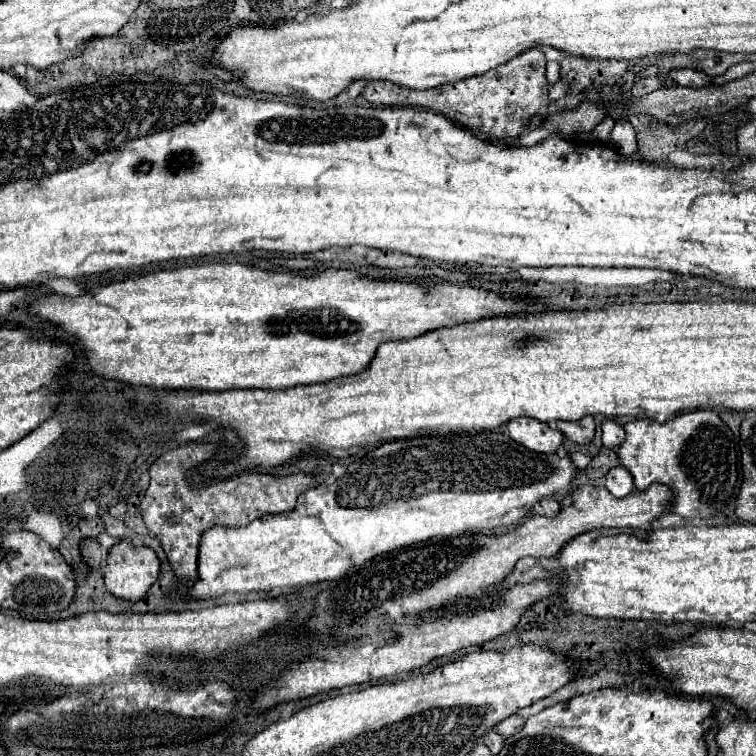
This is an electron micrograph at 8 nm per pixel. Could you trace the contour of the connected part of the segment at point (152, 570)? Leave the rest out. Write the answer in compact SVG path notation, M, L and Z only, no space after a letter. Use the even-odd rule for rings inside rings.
M125 540L117 542L107 556L103 570L105 588L123 600L139 600L149 586L157 582L159 558L147 546L133 546Z

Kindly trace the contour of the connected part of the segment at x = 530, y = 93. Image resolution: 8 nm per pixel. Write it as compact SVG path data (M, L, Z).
M529 48L517 54L513 60L473 78L465 78L455 84L443 84L429 90L409 90L409 88L395 88L395 84L367 84L361 92L369 104L375 106L419 106L433 112L439 112L451 118L455 124L479 132L481 136L491 138L511 138L523 132L529 118L535 116L543 106L547 106L547 78L545 78L545 56L537 48Z

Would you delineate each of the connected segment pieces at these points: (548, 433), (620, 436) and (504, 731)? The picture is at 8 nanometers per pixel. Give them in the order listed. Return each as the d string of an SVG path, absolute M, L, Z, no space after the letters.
M513 418L507 422L507 430L515 442L533 452L553 454L563 444L563 434L559 430L535 418Z
M605 418L603 420L603 446L607 448L617 448L625 440L623 426L619 426L615 420Z
M513 714L513 716L509 716L507 720L501 720L501 722L495 726L495 730L497 730L503 738L509 738L509 736L517 734L517 732L523 728L523 724L525 724L525 720L523 720L521 716Z

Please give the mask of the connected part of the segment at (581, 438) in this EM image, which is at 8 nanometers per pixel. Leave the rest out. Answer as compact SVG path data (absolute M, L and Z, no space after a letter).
M585 416L577 422L557 422L557 428L577 444L589 444L595 436L595 422L593 416Z

